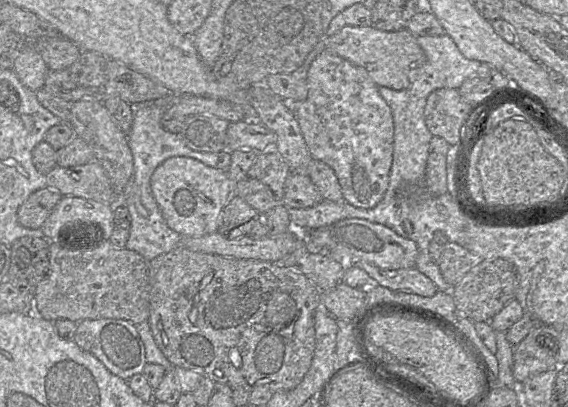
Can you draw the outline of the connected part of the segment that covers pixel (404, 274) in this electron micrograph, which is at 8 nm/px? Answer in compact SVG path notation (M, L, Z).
M356 262L352 267L364 270L371 277L372 284L393 291L405 291L423 297L431 297L438 292L436 285L416 267L384 270L366 262Z

